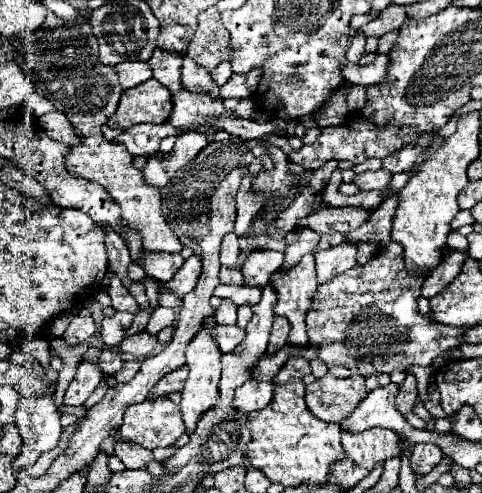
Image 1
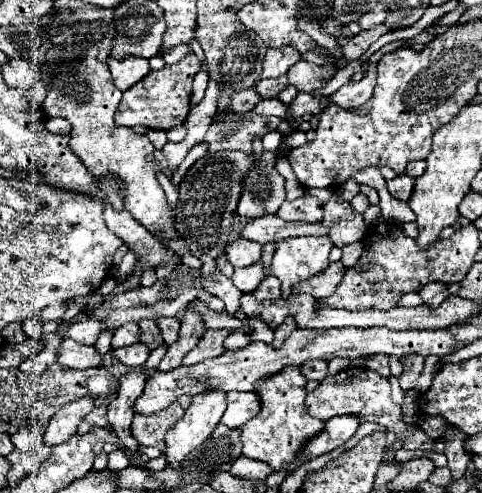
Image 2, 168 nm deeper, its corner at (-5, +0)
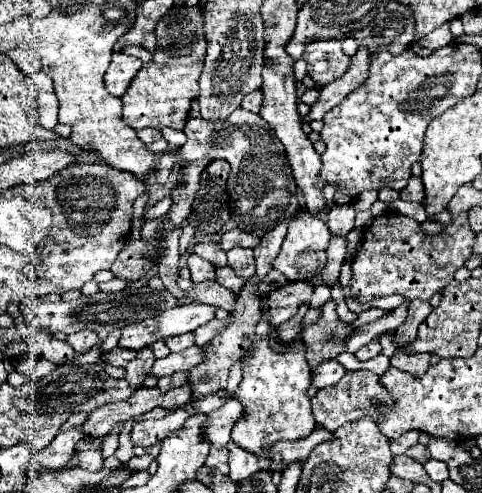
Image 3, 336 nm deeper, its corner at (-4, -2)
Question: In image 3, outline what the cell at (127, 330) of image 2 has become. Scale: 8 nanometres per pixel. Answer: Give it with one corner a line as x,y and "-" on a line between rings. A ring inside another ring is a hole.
176,305
174,309
168,309
156,317
148,317
140,323
130,323
122,329
122,337
118,341
118,347
124,349
142,349
146,345
152,345
158,339
182,335
196,331
200,325
214,319
216,307
212,305

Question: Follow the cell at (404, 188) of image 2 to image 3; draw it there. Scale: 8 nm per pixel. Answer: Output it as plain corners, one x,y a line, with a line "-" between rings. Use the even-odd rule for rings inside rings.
410,177
408,187
404,189
404,201
424,201
424,183
420,177

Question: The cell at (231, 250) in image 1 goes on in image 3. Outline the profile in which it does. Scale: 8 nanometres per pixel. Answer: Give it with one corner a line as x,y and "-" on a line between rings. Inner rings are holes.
244,247
230,249
228,251
228,265
242,279
250,279
256,273
256,263
254,263
252,249
244,249

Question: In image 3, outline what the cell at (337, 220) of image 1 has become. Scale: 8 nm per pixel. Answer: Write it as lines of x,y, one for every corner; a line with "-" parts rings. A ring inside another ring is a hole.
230,229
222,235
220,239
220,249
222,251
230,251
232,247
240,245
240,247
256,247
260,243
260,239
252,233
246,233
242,229

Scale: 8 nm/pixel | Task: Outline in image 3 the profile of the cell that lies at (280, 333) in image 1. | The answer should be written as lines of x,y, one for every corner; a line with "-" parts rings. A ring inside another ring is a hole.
300,305
298,313
296,313
294,317
290,317
284,325
280,325
280,327
278,327
280,337
282,337
282,341
284,341
284,343
294,341
294,339
298,339
298,337
300,337
300,331
302,331
302,319
304,319
304,315
306,315
306,311
308,311
308,309
310,309
310,305

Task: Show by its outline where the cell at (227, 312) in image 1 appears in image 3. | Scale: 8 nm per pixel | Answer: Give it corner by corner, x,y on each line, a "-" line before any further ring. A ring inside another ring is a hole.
190,253
188,255
188,261
186,261
190,273
192,273
192,281
194,283
200,283
200,281
214,281
216,275
214,275
214,265
202,257
198,257
196,253

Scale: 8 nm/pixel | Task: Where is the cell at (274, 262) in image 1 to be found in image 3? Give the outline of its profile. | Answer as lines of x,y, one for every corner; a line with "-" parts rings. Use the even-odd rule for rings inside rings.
228,265
226,267
216,267
216,281
222,287
230,289
230,291
236,291
236,289
240,289
244,285
244,281
240,281
240,277
236,277
232,273
232,269
228,269

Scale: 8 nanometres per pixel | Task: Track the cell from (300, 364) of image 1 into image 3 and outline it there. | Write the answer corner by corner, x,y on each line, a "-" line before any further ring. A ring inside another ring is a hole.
324,361
316,369
316,373
312,375
312,385
320,387
320,389
328,387
332,383
338,383
344,377
344,373
346,373
346,367
342,363
338,363
338,361

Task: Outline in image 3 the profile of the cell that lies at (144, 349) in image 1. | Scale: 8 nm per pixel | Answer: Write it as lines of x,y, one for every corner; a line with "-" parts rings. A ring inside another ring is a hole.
114,347
108,353
102,353
102,361
108,365
114,365
114,367
126,367
128,361
132,361
134,357
136,357
136,351
120,349
120,347

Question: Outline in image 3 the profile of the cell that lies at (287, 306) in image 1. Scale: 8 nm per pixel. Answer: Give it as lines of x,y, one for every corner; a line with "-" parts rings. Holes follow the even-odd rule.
302,211
298,217
294,217
288,223
288,233
284,237
282,249
280,249
280,253
272,265
274,265
274,269
282,271
290,281
304,281
310,275
314,277
324,267
328,241
330,241
330,231
328,231
326,223
320,221
318,217
310,215
308,211
-
320,261
322,261
322,265
320,265

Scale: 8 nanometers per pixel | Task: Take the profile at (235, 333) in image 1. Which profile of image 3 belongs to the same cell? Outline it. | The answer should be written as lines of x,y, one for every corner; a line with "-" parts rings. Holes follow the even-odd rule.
194,345
194,347
188,347
188,349
180,351
180,353
170,353
164,359
156,359
156,363
154,363
154,367
150,369
148,375
154,375
156,379
160,379
160,377
172,375
176,371
184,371
186,373
188,369
198,365
202,359
204,359
202,347

